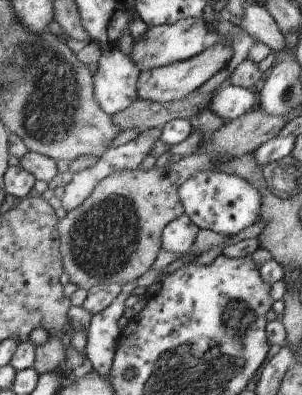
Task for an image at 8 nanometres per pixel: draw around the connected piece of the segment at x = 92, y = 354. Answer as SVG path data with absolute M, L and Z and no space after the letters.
M134 282L121 286L121 292L103 312L93 314L89 322L86 338L86 358L90 369L101 378L106 378L111 370L113 355L120 333L118 320L122 316L123 301L134 287Z

